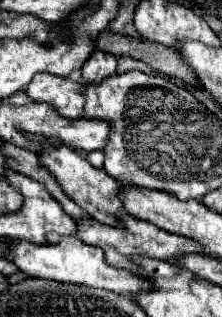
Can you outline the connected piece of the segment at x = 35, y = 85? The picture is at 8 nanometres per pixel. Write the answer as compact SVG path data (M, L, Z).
M37 73L29 87L27 95L37 103L51 105L61 117L79 119L83 113L83 83L71 77L55 77L47 73Z

